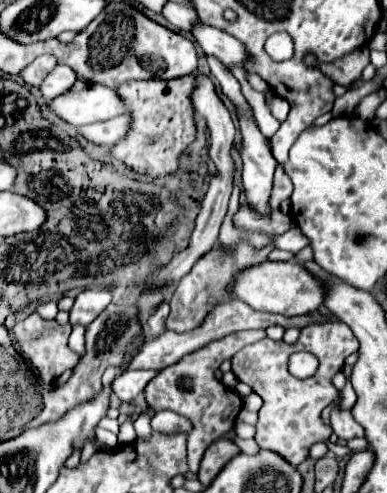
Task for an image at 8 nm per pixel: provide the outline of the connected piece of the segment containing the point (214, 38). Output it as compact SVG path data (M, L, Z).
M198 22L198 26L192 30L192 36L208 56L216 56L228 68L248 64L248 50L244 50L244 44L222 30Z

